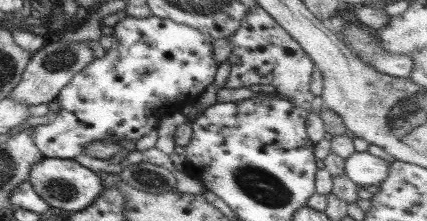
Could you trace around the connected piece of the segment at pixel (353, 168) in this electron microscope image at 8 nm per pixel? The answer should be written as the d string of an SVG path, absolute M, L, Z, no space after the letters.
M354 152L344 159L344 175L357 186L378 186L388 175L388 162L368 152Z

